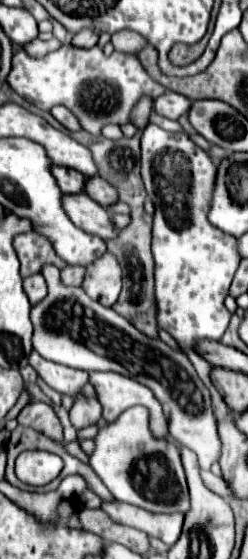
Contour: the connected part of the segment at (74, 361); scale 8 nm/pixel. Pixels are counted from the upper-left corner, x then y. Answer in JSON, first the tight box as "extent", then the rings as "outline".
{"extent":[30,266,220,470],"outline":[[[46,266],[42,276],[48,284],[48,296],[36,304],[30,314],[34,324],[34,350],[46,360],[76,370],[110,370],[148,386],[164,408],[170,436],[178,444],[198,454],[202,470],[210,470],[220,454],[220,436],[216,430],[216,418],[212,414],[210,390],[206,390],[186,354],[182,350],[172,350],[158,338],[142,334],[134,328],[134,324],[116,314],[112,308],[94,302],[82,288],[64,286],[60,282],[60,270],[56,266]]]}

